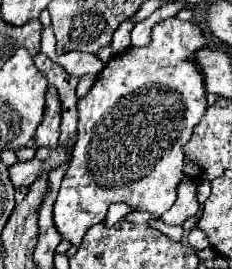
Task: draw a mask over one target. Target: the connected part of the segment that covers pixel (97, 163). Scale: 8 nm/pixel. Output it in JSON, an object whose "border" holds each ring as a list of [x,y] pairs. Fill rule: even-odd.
{"border":[[[173,16],[157,22],[151,28],[151,42],[147,46],[131,46],[115,54],[97,76],[89,94],[77,98],[79,134],[53,210],[57,230],[71,244],[79,244],[93,224],[103,222],[113,202],[125,202],[137,212],[155,216],[165,214],[175,204],[177,184],[183,178],[183,146],[189,142],[197,120],[201,120],[207,110],[205,76],[201,66],[193,60],[193,54],[205,48],[205,44],[207,36],[197,20],[185,22]]]}

